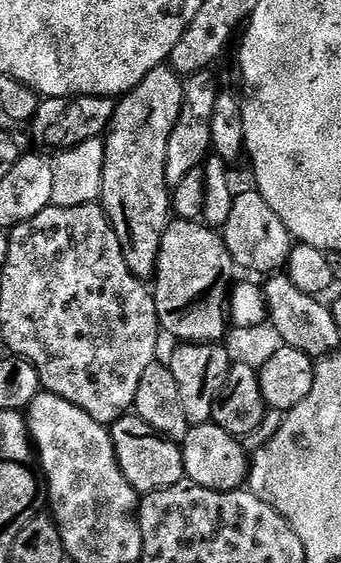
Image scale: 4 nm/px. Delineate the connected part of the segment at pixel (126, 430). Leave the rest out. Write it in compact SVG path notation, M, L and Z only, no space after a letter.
M129 413L115 421L110 427L110 438L113 439L113 449L116 451L117 463L125 481L139 494L155 493L168 486L185 480L186 468L183 465L181 446L170 441L135 414Z

